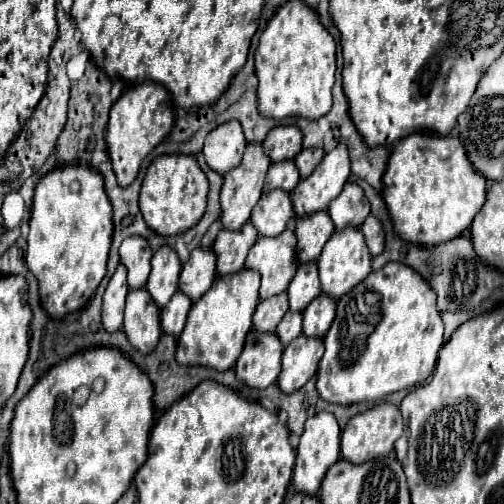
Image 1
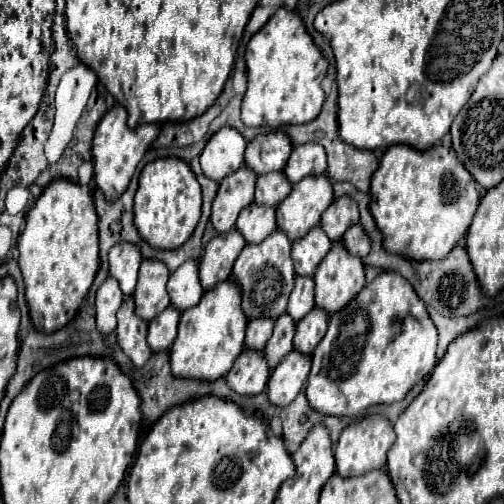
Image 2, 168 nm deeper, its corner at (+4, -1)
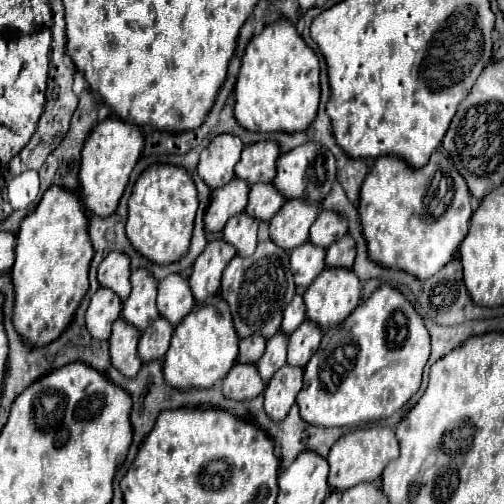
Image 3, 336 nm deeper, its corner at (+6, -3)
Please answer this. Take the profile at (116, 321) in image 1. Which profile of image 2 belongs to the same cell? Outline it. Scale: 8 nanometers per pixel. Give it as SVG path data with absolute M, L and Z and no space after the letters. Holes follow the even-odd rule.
M111 276L101 284L97 290L97 300L95 300L95 318L97 318L97 330L103 334L111 334L117 326L117 310L121 308L123 302L123 292Z

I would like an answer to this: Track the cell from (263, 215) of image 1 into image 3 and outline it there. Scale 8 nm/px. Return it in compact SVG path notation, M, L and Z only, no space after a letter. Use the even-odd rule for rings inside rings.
M245 212L237 214L227 222L227 226L223 230L223 238L225 238L225 242L229 242L237 248L239 256L251 256L257 246L257 234L259 234L261 224L263 222L259 218L253 218Z

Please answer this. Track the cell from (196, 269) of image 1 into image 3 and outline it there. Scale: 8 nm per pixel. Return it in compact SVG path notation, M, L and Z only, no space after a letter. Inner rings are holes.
M171 274L159 282L157 308L163 318L167 318L173 326L177 326L185 314L193 308L195 298L189 290L189 278L181 274Z

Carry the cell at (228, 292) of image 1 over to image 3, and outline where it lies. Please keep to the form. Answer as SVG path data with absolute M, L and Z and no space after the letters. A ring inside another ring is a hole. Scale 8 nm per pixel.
M215 294L205 302L197 302L193 310L175 328L171 346L163 362L165 382L173 388L209 388L217 380L225 378L225 374L237 362L237 354L239 336L231 320L229 306L219 294Z

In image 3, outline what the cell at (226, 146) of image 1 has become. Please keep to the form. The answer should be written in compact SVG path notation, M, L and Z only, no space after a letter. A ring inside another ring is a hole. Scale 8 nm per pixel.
M219 134L201 152L197 172L209 188L225 186L233 176L235 162L239 160L243 142L235 134Z

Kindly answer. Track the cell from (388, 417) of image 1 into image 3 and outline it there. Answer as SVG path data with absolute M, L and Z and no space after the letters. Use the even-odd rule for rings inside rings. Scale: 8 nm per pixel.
M367 426L367 428L357 428L345 436L341 436L329 456L327 462L331 466L329 470L329 486L335 490L345 490L361 482L377 482L383 474L383 468L387 466L389 460L397 458L399 442L395 438L395 432L387 426Z

